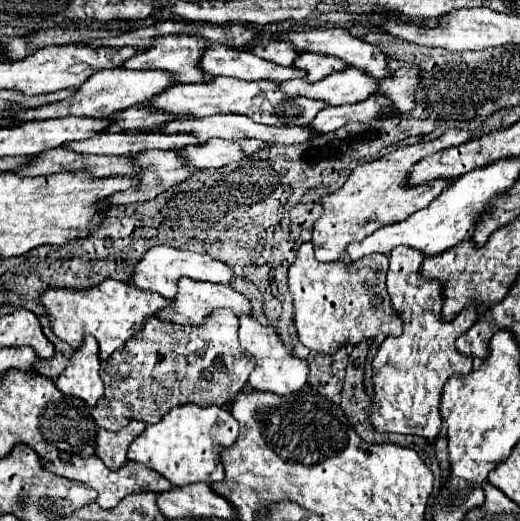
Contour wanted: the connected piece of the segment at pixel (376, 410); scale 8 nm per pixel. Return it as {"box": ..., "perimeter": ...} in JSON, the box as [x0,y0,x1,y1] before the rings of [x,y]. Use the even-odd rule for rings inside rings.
{"box":[367,248,479,442],"perimeter":[[[395,248],[389,258],[387,292],[393,310],[403,320],[403,334],[399,338],[385,338],[373,356],[375,398],[367,414],[377,432],[411,434],[433,442],[441,432],[439,400],[443,384],[453,374],[463,376],[473,368],[473,358],[463,358],[453,344],[477,322],[479,314],[475,306],[469,306],[453,322],[441,322],[441,282],[427,280],[419,274],[423,254],[413,248]]]}

